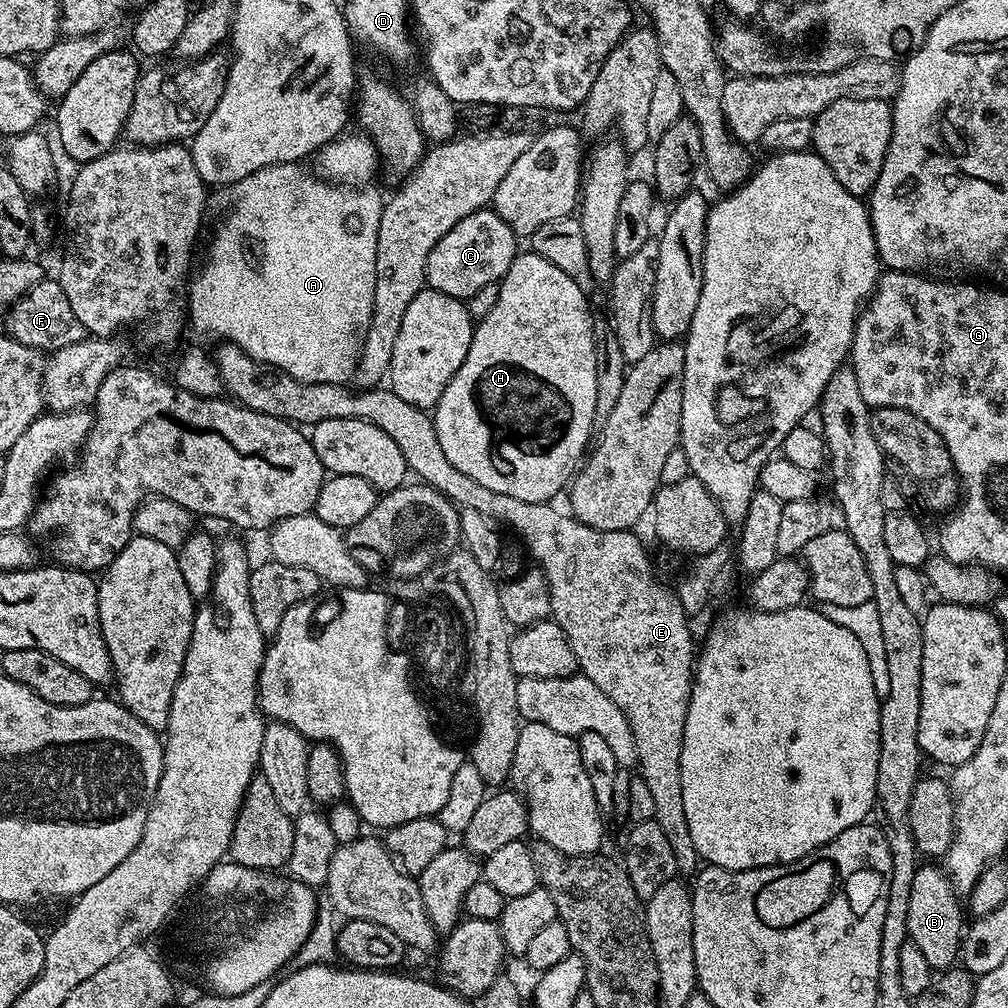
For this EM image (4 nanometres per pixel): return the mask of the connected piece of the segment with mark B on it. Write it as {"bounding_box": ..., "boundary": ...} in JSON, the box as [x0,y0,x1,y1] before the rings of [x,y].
{"bounding_box":[908,867,966,970],"boundary":[[[917,867],[914,883],[910,886],[908,939],[911,944],[918,946],[918,950],[922,950],[922,954],[926,954],[926,962],[930,962],[934,970],[947,970],[957,963],[966,931],[963,911],[961,897],[952,887],[952,881],[943,867]]]}

